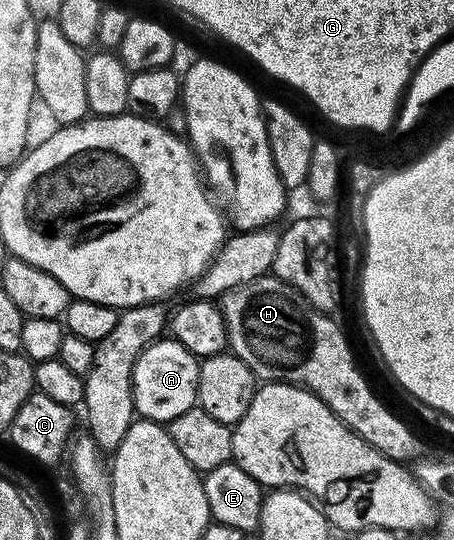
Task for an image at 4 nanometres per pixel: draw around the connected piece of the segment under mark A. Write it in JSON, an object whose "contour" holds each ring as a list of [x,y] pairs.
{"contour":[[[170,336],[147,346],[133,368],[133,400],[140,419],[166,424],[181,412],[189,412],[197,402],[197,376],[200,359]]]}

